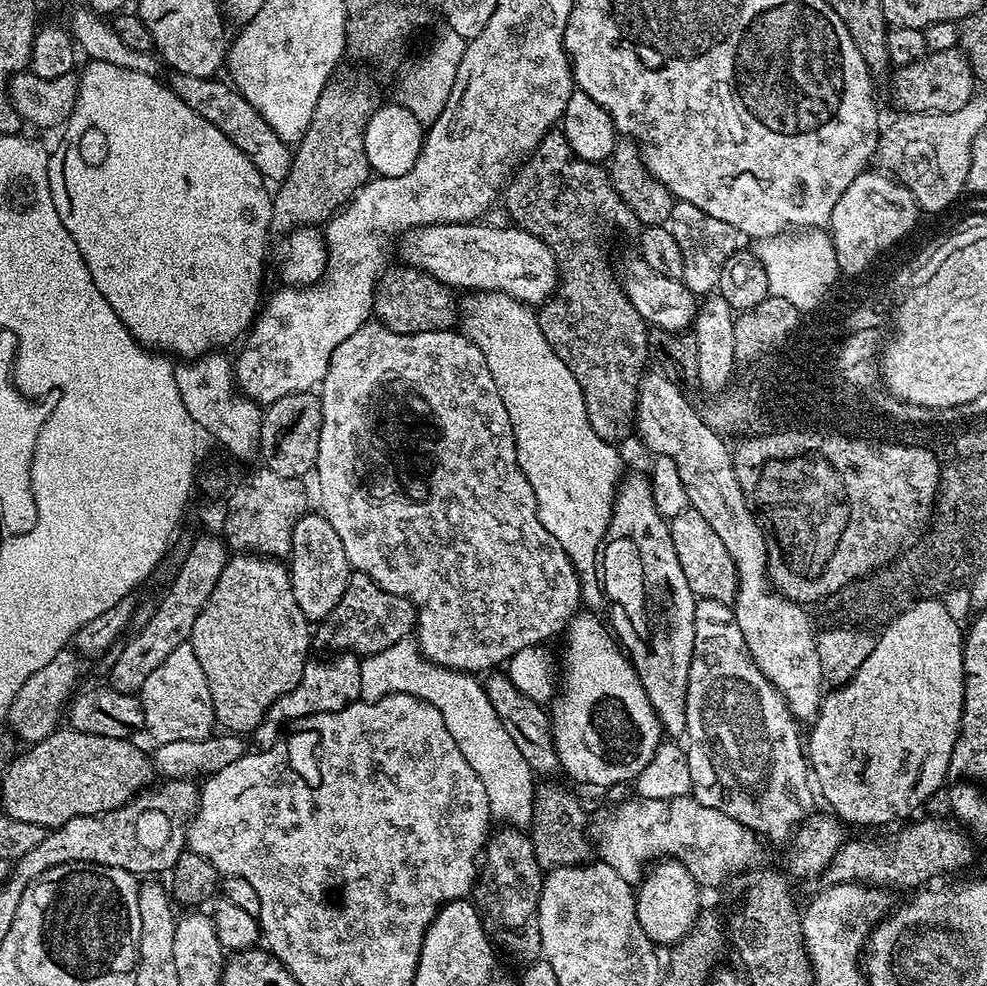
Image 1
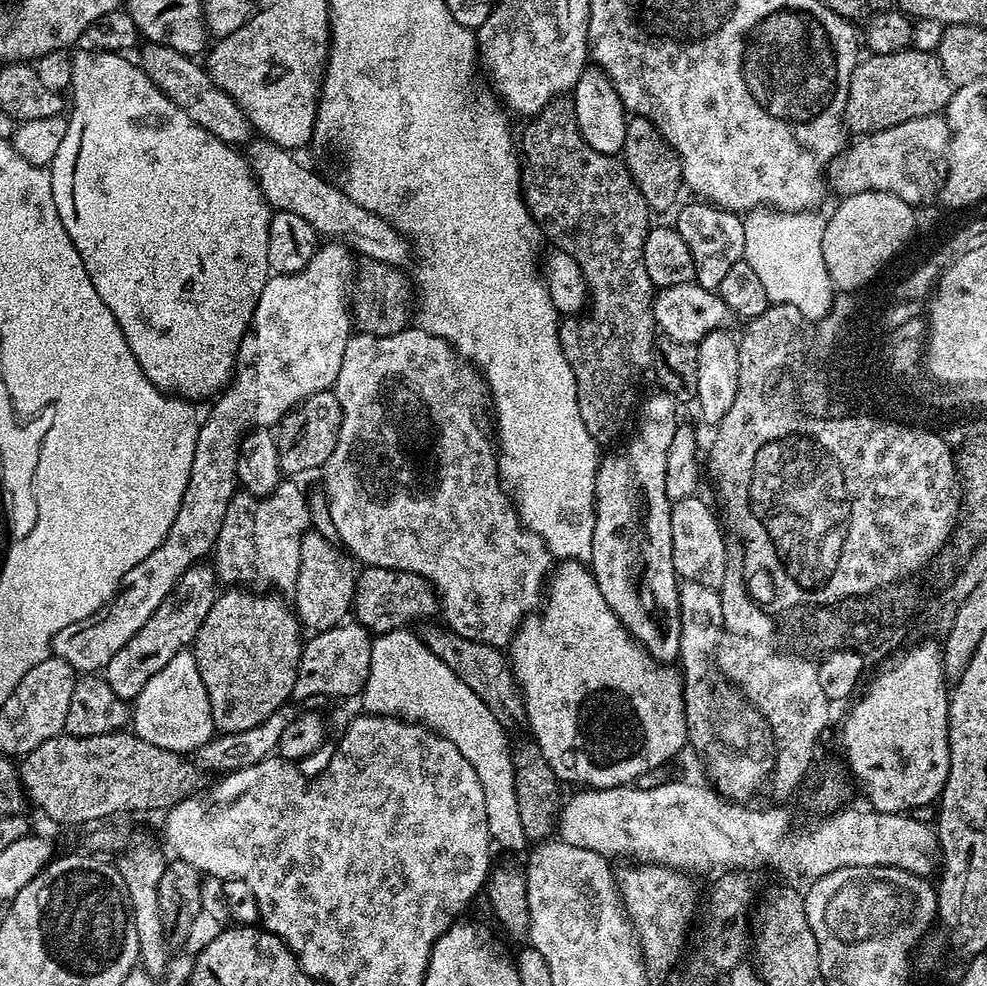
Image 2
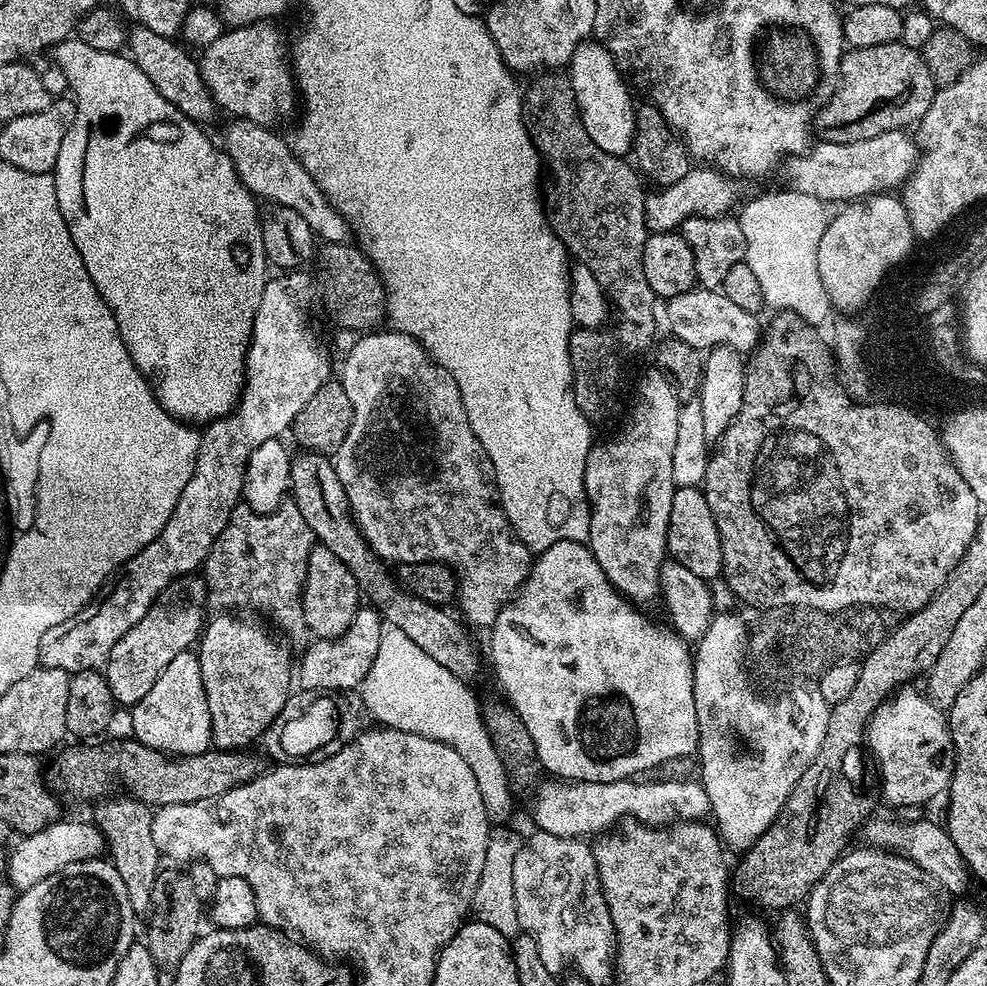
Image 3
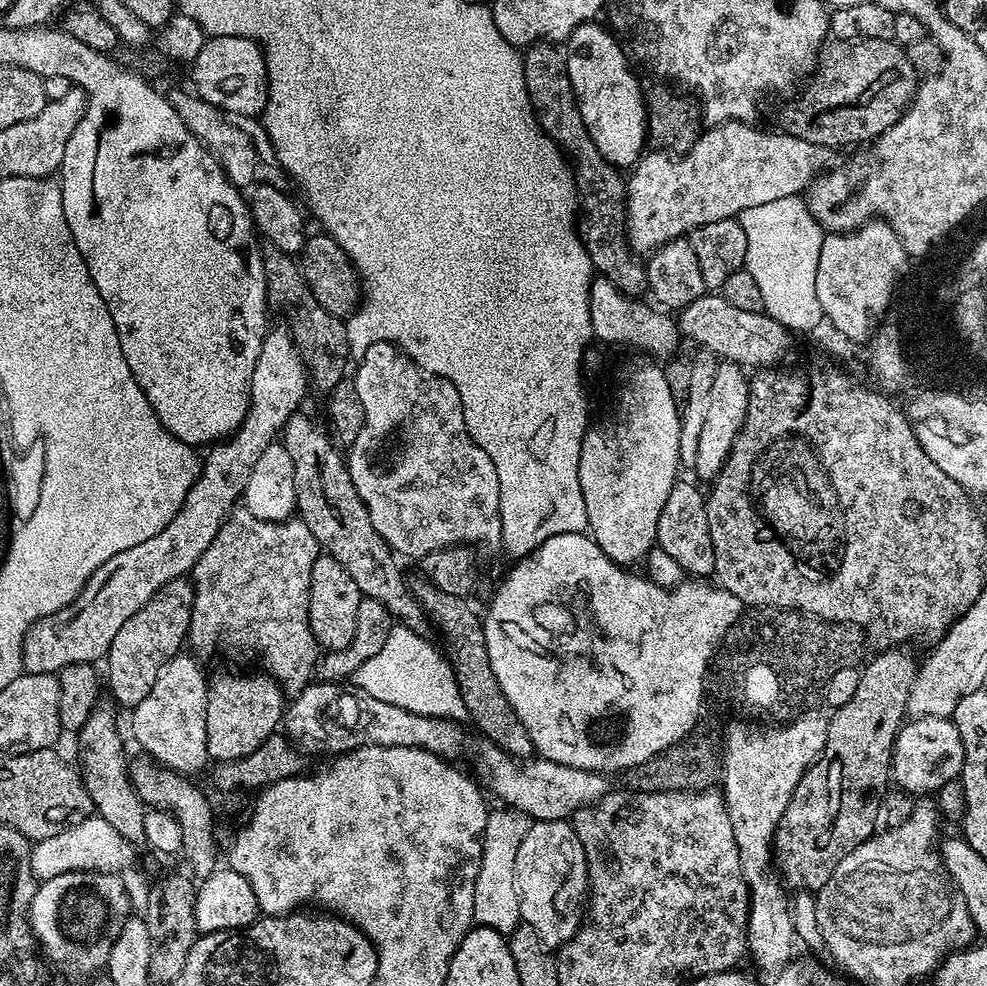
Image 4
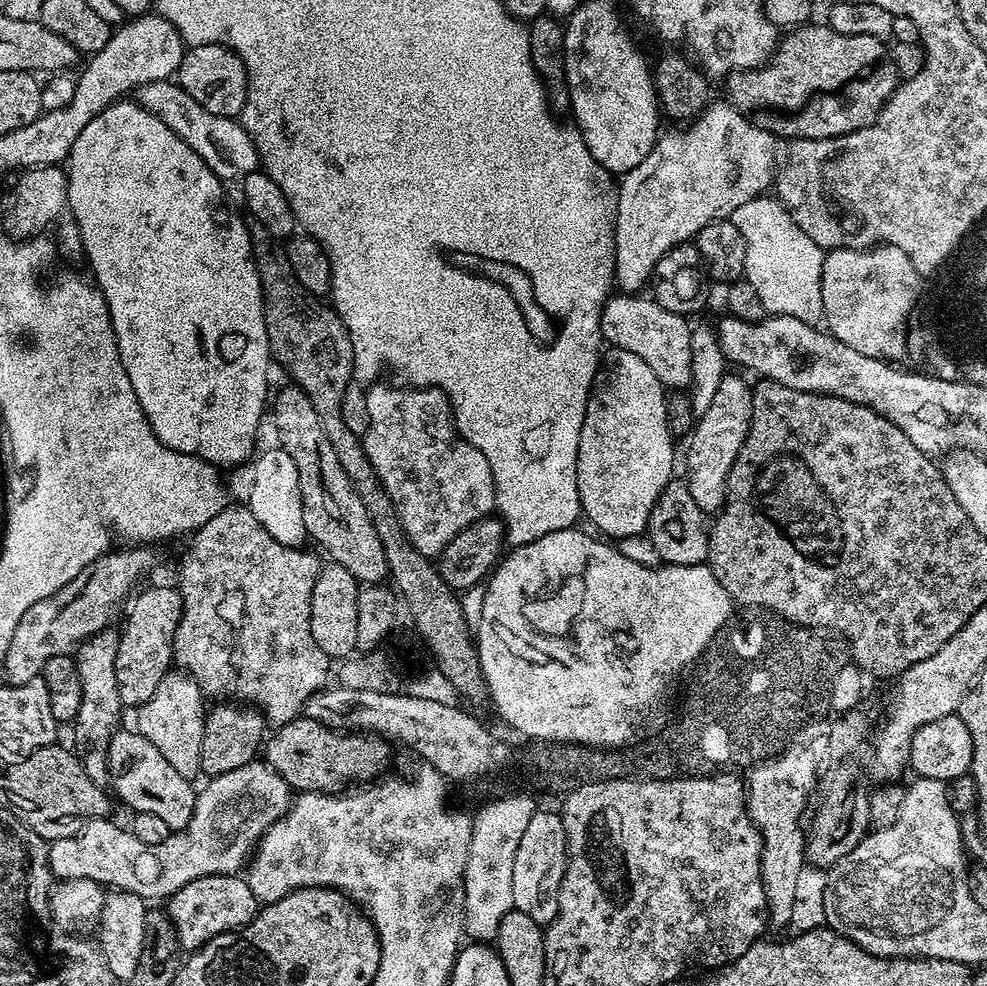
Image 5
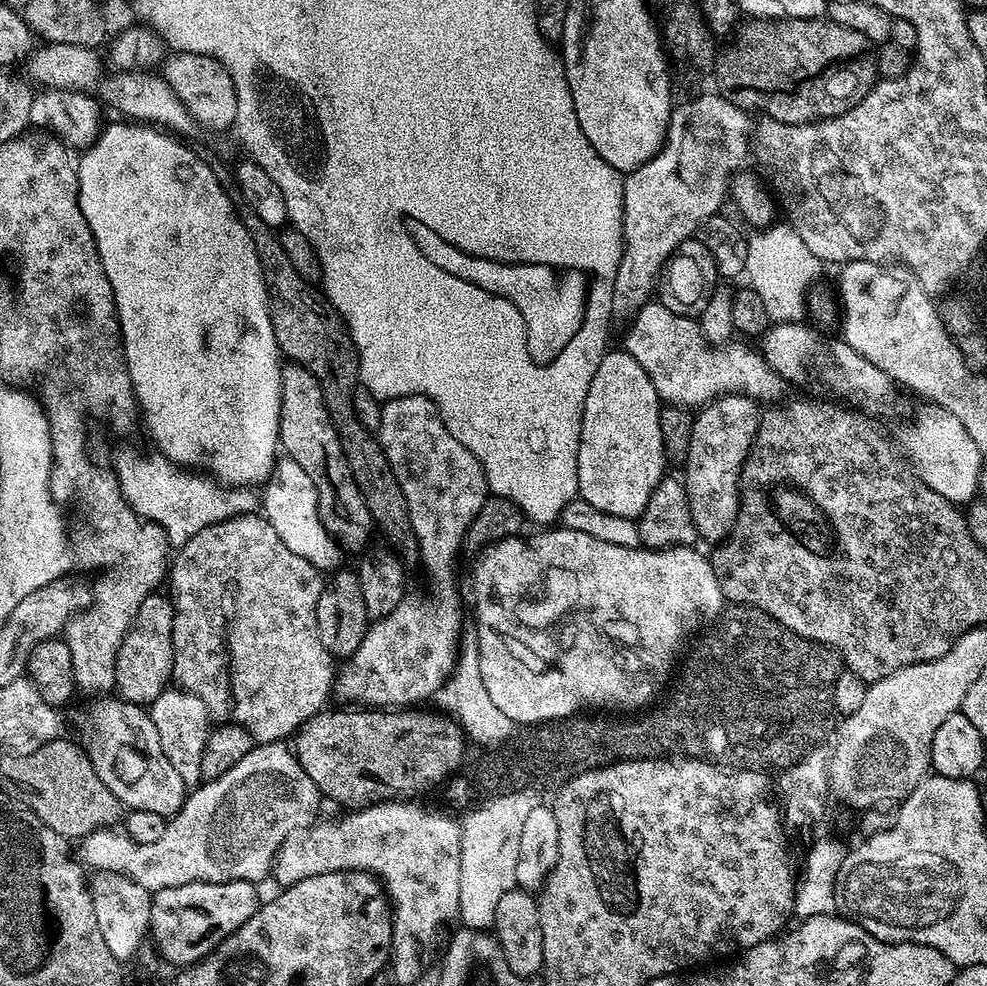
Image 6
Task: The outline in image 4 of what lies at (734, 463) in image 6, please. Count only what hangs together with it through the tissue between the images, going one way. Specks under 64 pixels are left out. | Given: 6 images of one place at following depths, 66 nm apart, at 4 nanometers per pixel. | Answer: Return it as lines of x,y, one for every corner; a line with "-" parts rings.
731,362
717,363
714,382
710,389
710,406
706,406
706,422
702,425
702,434
698,441
698,458
694,458
691,465
696,471
697,481
711,482
722,470
744,425
746,410
750,402
749,379
749,373
741,365

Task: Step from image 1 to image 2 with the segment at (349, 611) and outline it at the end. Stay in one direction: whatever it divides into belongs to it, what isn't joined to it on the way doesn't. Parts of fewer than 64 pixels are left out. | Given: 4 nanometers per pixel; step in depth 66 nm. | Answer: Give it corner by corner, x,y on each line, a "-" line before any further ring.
393,568
359,569
356,577
356,589
352,599
352,612
355,623
361,624
373,634
394,632
403,629
411,620
419,616
428,616
438,608
438,593
429,580
417,579
416,588
407,575
394,571

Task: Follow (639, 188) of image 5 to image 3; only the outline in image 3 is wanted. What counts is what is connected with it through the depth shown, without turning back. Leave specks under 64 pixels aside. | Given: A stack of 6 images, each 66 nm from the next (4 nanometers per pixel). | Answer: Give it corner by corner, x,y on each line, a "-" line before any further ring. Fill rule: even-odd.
901,130
878,134
877,137
866,138
864,141
813,143
804,150
809,152
804,152
801,156
789,155
783,165
784,172
795,191
816,196
825,202
855,202
873,194
884,194
899,189
916,170
918,144
907,134
907,131
-
692,166
688,172
673,184
663,185
658,192
651,193
645,202
645,218
652,232
670,232
679,229
686,218
691,216
722,216
731,213
737,207
735,179
729,178
723,171
712,166

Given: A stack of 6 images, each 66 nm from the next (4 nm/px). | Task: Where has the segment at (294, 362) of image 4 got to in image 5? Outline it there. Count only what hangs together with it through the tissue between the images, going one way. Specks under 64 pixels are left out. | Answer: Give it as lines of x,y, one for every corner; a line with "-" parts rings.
151,547
129,548
132,549
126,552
105,552
86,565
71,582
62,586
50,598
32,601
30,610
22,614
10,638
7,654
2,657
2,664
8,671
8,684
25,684
37,679
51,665
48,663
55,656
75,653
85,640
105,631
111,625
108,623
115,618
120,603
133,595
134,589
141,583
139,580
152,568
152,552
148,549

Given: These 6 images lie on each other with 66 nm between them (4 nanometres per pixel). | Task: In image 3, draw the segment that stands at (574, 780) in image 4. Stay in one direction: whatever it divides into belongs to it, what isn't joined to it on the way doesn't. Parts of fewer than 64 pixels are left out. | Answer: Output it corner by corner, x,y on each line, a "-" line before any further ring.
544,778
535,785
531,793
532,820
542,832
589,838
588,836
607,833
613,826
621,823
619,820
623,816
632,816
628,818
645,826
664,826
677,818
707,817
710,805
706,790
703,784
692,780
656,780
653,784
639,784
641,781
636,778
618,782

